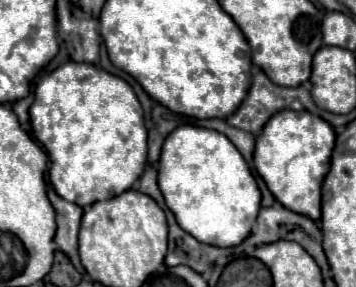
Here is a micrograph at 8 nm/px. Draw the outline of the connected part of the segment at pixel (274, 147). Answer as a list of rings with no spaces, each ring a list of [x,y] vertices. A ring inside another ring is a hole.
[[[281,110],[269,118],[255,142],[255,170],[265,180],[271,194],[291,212],[321,218],[321,184],[329,168],[331,150],[335,146],[335,132],[323,118],[301,110]]]

